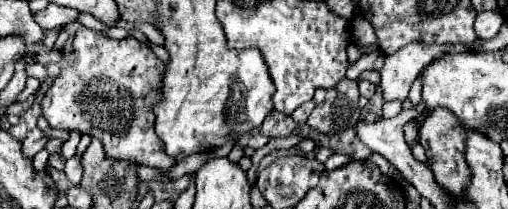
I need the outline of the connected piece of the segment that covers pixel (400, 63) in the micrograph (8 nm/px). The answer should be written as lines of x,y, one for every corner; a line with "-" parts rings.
412,42
398,50
394,56
386,56
386,62
380,70
380,90
384,102
400,100
404,102
408,98
408,90
412,82
418,76
418,70
422,70
434,56
443,53
466,52
464,46
458,44
443,44
424,46
420,42

